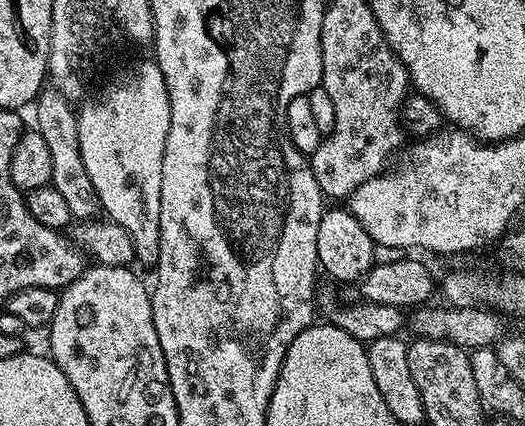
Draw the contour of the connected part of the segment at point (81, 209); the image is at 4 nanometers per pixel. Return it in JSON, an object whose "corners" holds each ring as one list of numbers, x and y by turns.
{"corners":[[52,87,42,88,34,102,35,108,35,131,43,135,47,147,51,152,52,184,59,195,67,201,74,220,92,220,99,211,99,204,90,182,89,175,85,171,80,156,78,143,78,127,76,112,71,111,70,100]]}

